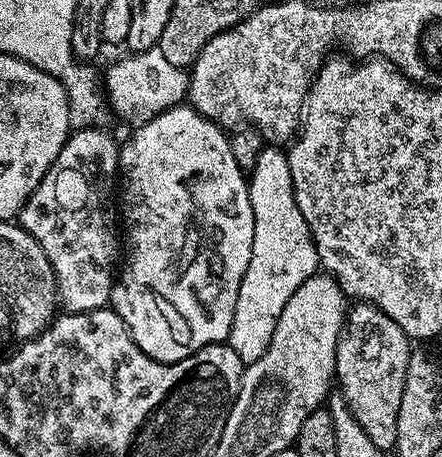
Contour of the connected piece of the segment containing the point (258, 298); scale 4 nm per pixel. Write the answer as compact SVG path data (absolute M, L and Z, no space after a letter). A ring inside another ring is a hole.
M277 145L262 147L259 161L255 161L255 169L248 172L247 182L251 213L255 221L255 237L251 241L251 261L247 261L247 273L243 273L239 297L235 297L235 317L231 321L231 333L227 340L229 347L239 353L242 364L245 365L259 361L259 357L267 353L271 337L275 337L275 325L279 325L279 313L283 313L283 305L291 301L291 293L295 293L295 289L299 289L299 285L303 285L307 277L316 275L319 271L311 229L307 221L303 221L303 213L299 213L299 205L295 201L288 154Z

